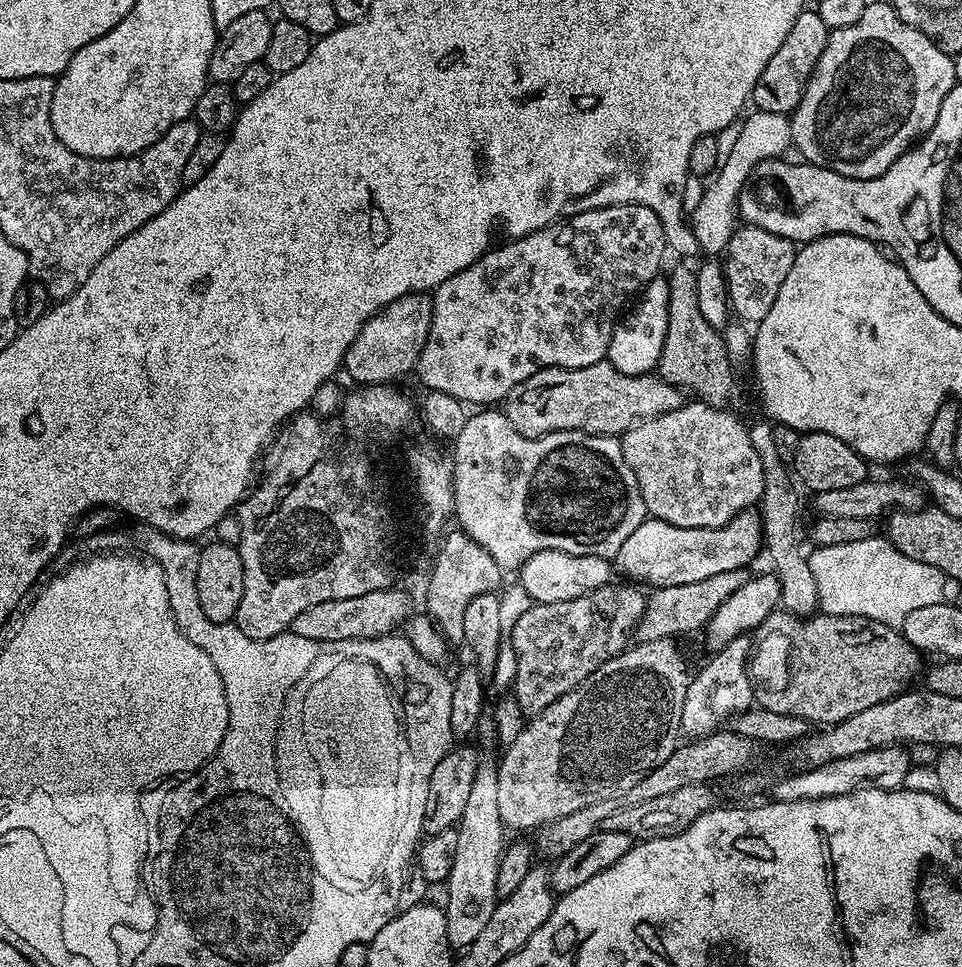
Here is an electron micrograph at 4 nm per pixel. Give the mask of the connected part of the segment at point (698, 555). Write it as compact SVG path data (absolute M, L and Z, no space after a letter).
M745 510L737 514L730 522L717 528L683 528L670 526L670 522L662 522L655 518L646 518L626 542L618 549L614 558L614 568L621 577L635 582L640 586L647 586L655 590L666 586L686 586L686 582L702 582L702 578L711 578L714 574L723 574L725 570L747 569L748 563L762 552L764 544L764 530L760 526L760 517L755 511Z

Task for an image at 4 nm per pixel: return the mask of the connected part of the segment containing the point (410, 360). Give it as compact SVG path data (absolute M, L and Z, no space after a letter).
M411 292L394 302L390 302L376 316L372 316L362 326L358 338L346 350L343 371L350 374L350 378L360 386L365 384L391 384L399 381L399 376L411 373L416 367L418 358L422 354L422 346L426 346L426 338L430 334L430 322L432 321L432 297L427 292Z

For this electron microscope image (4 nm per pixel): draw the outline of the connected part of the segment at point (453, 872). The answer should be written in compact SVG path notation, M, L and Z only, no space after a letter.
M481 759L476 768L474 786L470 786L470 799L466 802L466 810L462 810L462 818L455 829L458 834L458 850L454 854L454 866L450 866L446 881L448 904L445 903L443 909L448 942L456 950L471 946L474 938L478 938L478 933L485 928L490 914L494 914L498 903L496 879L500 855L506 847L506 829L498 814L497 769L495 759Z

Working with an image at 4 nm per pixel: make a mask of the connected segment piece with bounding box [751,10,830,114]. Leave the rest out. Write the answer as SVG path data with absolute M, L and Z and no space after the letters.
M805 10L794 18L794 26L790 26L790 34L778 46L774 58L766 62L766 70L762 70L762 78L752 91L751 103L761 112L770 114L791 114L795 112L798 102L802 102L802 94L814 74L814 66L818 66L818 58L822 58L822 50L826 50L829 28L815 10Z

